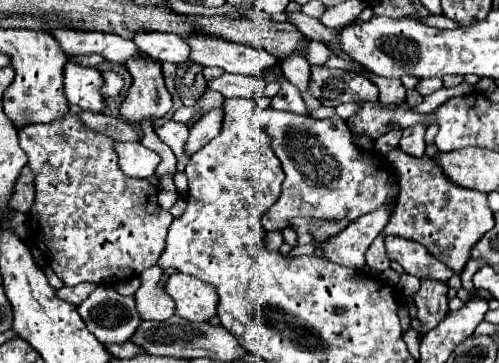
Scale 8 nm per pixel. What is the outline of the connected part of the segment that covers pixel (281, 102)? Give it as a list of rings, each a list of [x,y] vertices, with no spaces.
[[[276,60],[276,64],[272,66],[272,72],[276,76],[276,82],[280,84],[280,92],[272,98],[272,108],[276,110],[288,110],[294,114],[302,114],[302,116],[310,116],[306,110],[306,104],[302,100],[300,90],[288,82],[288,78],[282,72],[282,60]]]

